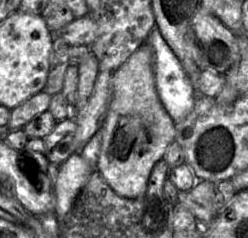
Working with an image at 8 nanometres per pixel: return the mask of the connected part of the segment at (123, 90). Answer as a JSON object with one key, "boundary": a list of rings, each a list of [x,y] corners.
{"boundary":[[[146,41],[113,72],[111,88],[109,108],[99,129],[101,146],[96,170],[118,195],[125,198],[137,198],[145,192],[154,164],[163,160],[167,147],[175,141],[175,123],[159,99],[154,77],[154,51]]]}

